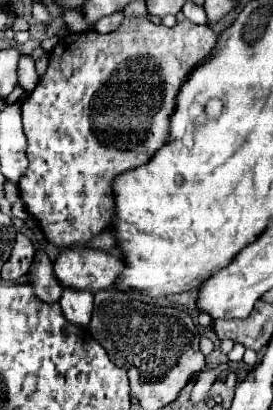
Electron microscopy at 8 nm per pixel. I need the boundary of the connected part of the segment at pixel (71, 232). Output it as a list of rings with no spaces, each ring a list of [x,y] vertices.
[[[125,17],[123,23],[119,25],[119,29],[115,29],[107,35],[101,35],[101,33],[91,29],[91,31],[83,31],[83,33],[69,33],[67,37],[59,39],[55,49],[49,53],[49,67],[47,67],[45,75],[39,79],[37,87],[21,103],[23,129],[25,129],[27,143],[29,143],[27,145],[29,167],[27,167],[27,171],[21,177],[21,183],[17,187],[19,187],[19,195],[23,199],[23,205],[25,205],[27,213],[39,223],[39,227],[43,229],[49,243],[53,243],[57,247],[79,247],[79,245],[87,243],[89,239],[93,239],[95,235],[99,235],[103,229],[107,229],[111,225],[111,217],[115,215],[111,181],[115,179],[115,175],[119,175],[123,171],[145,165],[151,159],[151,155],[159,147],[165,145],[169,119],[171,119],[171,113],[175,109],[175,97],[177,97],[183,81],[189,77],[189,73],[211,53],[211,49],[215,47],[215,41],[217,41],[217,35],[211,31],[209,25],[195,25],[187,19],[183,19],[179,25],[167,29],[165,25],[157,25],[157,23],[149,21],[147,17]]]

